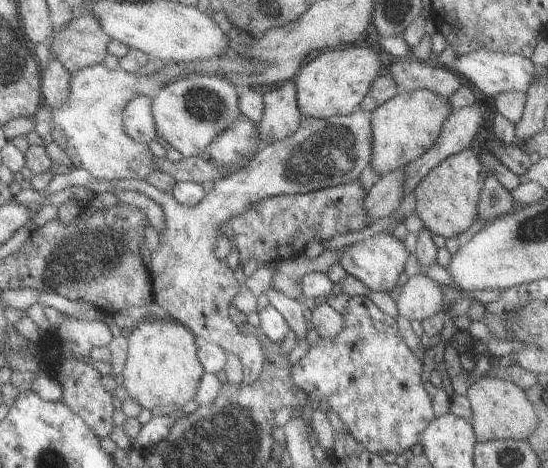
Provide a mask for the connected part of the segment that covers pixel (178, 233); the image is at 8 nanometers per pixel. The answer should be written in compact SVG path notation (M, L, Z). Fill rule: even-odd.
M357 107L354 108L350 113L347 113L346 115L336 115L336 116L330 116L326 119L318 119L313 117L306 117L301 116L298 129L290 135L290 137L285 137L284 139L281 139L280 141L275 141L269 144L266 144L261 150L258 150L252 158L249 159L249 161L239 168L236 171L232 171L230 174L224 177L220 177L220 179L216 179L213 182L212 189L208 191L208 193L205 193L204 198L198 202L196 205L193 205L192 207L186 207L184 205L180 205L173 197L172 195L168 193L162 193L162 191L158 191L155 187L147 185L143 180L138 179L116 179L114 181L104 181L102 179L96 179L96 177L92 177L92 175L89 175L86 170L82 168L74 168L70 167L69 169L62 171L60 174L54 174L52 179L49 180L48 184L43 189L46 191L46 193L56 193L57 191L60 191L61 189L68 188L71 186L77 186L77 187L83 187L86 188L89 191L89 195L97 194L100 192L110 192L112 190L116 191L122 191L122 190L130 190L130 191L136 191L140 195L144 195L145 197L148 197L148 199L152 199L154 203L157 203L160 206L161 209L161 221L162 225L162 231L158 233L158 247L154 247L152 251L150 251L150 261L148 261L148 271L147 276L149 277L150 282L150 291L151 291L151 297L152 301L156 302L158 304L158 307L162 307L162 309L166 312L166 316L169 315L169 319L174 320L175 322L180 323L180 325L184 325L186 329L189 329L192 332L192 335L196 337L196 339L201 339L204 342L210 342L213 344L218 345L218 347L221 347L226 353L232 353L238 357L238 361L241 363L241 369L242 369L242 383L252 383L259 375L262 370L262 363L264 363L264 352L262 351L262 346L260 345L260 342L258 341L257 337L254 337L253 335L244 335L234 323L230 320L230 317L228 315L228 306L231 303L231 299L238 293L238 290L241 288L241 286L238 284L238 281L234 278L234 272L232 272L232 269L229 269L228 266L225 264L225 260L220 261L214 257L214 253L212 250L214 249L214 243L216 242L216 237L220 234L218 231L218 227L226 221L226 219L230 219L230 217L234 217L234 215L238 215L238 213L242 213L242 211L246 211L246 207L250 205L250 203L256 203L256 201L261 200L262 198L275 196L278 194L303 194L311 192L312 190L316 191L317 189L327 188L330 186L340 185L343 183L352 183L352 181L356 181L359 179L359 175L362 172L362 169L366 167L366 165L369 164L370 161L370 153L372 153L372 137L373 134L370 131L370 124L369 124L369 112L367 111L360 111Z

